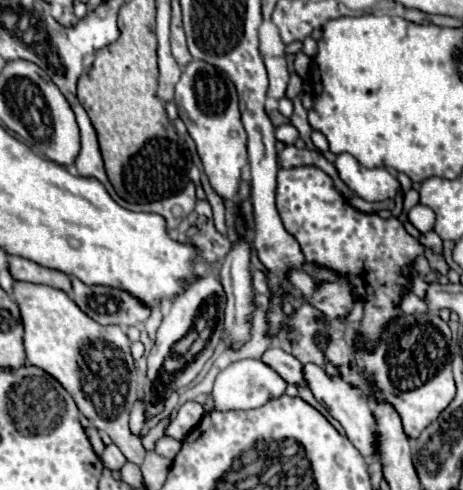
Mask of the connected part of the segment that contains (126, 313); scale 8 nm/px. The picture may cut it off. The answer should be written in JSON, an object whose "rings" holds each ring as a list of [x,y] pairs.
{"rings":[[[72,278],[72,288],[72,300],[98,324],[136,326],[150,316],[150,306],[126,290],[110,286],[88,286],[78,278]]]}

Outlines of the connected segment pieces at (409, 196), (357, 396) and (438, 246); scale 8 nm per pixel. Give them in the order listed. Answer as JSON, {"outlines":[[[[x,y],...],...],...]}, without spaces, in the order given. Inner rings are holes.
{"outlines":[[[[411,188],[405,193],[403,202],[403,211],[398,217],[402,223],[408,221],[407,214],[409,210],[412,207],[414,207],[417,203],[419,203],[419,193],[417,190]]],[[[312,362],[304,364],[302,366],[302,374],[304,374],[304,382],[308,384],[308,388],[312,390],[314,398],[318,402],[324,402],[328,412],[344,426],[346,430],[346,436],[350,438],[350,442],[366,456],[366,454],[374,454],[374,430],[376,430],[376,424],[374,424],[374,416],[372,416],[372,408],[370,404],[364,400],[362,392],[358,388],[352,388],[350,384],[346,384],[340,376],[332,376],[328,374],[322,366],[316,366]]],[[[426,232],[420,236],[420,242],[426,246],[426,248],[432,248],[436,252],[442,252],[442,240],[436,232]]]]}

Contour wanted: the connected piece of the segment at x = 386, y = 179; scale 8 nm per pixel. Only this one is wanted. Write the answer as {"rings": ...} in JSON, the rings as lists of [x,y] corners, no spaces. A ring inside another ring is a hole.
{"rings":[[[338,154],[336,168],[346,186],[368,202],[382,202],[394,198],[400,184],[386,168],[364,168],[354,156]]]}

